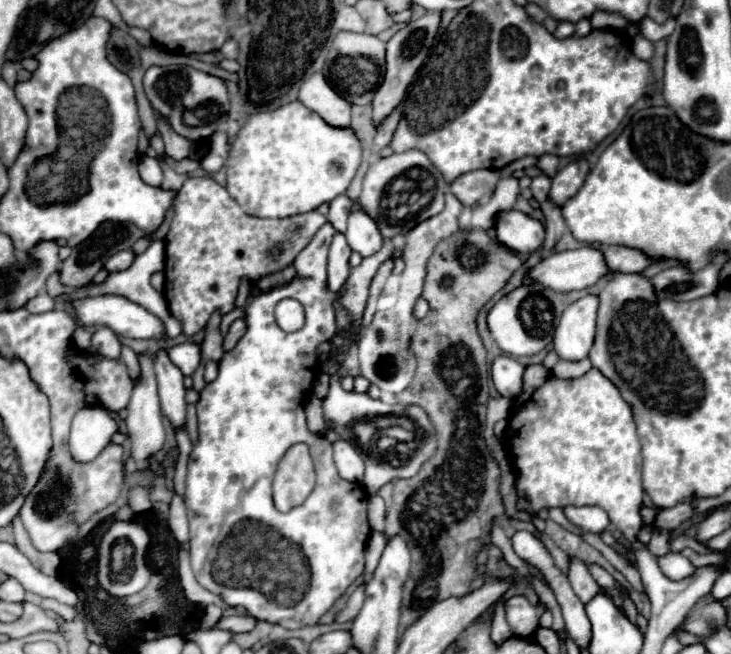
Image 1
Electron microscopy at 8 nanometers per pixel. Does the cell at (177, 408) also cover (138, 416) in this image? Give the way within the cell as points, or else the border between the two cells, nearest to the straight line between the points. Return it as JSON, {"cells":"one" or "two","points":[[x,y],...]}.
{"cells":"two","points":[[154,355],[154,365],[158,384],[160,407],[162,410],[162,415],[164,416],[166,422]]}

